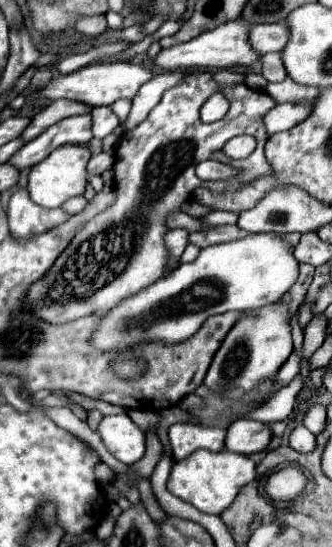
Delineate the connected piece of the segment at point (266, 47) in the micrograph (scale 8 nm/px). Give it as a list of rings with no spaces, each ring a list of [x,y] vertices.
[[[271,23],[263,27],[251,27],[249,31],[249,45],[261,57],[273,51],[281,51],[287,43],[287,29],[285,23]]]

